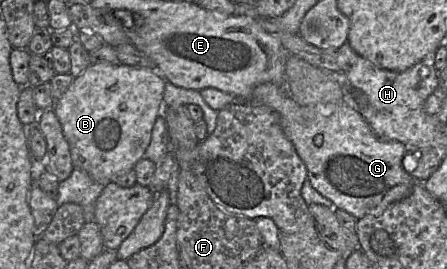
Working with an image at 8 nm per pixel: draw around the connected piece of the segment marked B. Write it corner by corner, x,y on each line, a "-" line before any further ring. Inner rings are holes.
125,64
89,65
53,106
70,148
73,166
84,170
97,183
107,184
145,157
156,119
163,114
166,79
157,71

